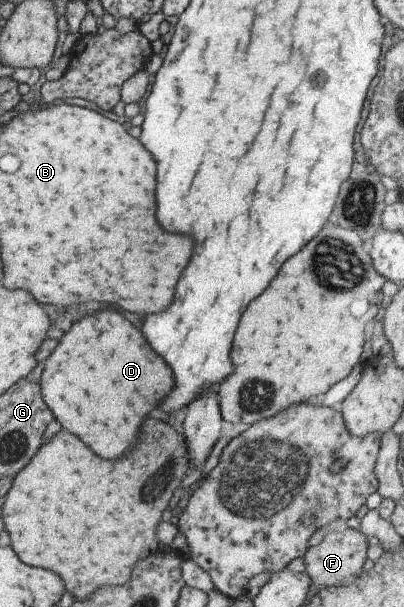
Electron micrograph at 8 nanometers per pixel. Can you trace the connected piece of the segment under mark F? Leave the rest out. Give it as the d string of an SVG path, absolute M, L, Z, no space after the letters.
M342 524L336 525L331 532L327 532L319 544L311 546L303 556L305 562L305 574L311 580L311 586L317 590L329 586L345 586L359 578L362 565L366 560L368 543L360 531L348 528Z

